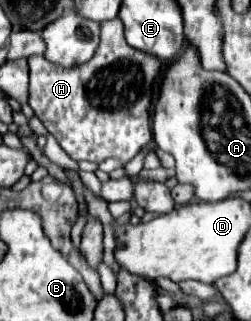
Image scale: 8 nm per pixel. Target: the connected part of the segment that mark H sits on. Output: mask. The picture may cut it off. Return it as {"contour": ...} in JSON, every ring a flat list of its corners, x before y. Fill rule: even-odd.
{"contour":[[119,18,101,22,101,44,95,56,79,66,53,66,45,56,31,56,31,84,29,84,29,106,35,116,43,122,43,126,57,138,59,146,75,160,103,162,105,158,119,158,127,164,133,156,139,154,143,146,153,140,151,134,151,102,153,102,153,86,161,72,161,62,151,58,141,50,133,50,123,36,123,22]]}

